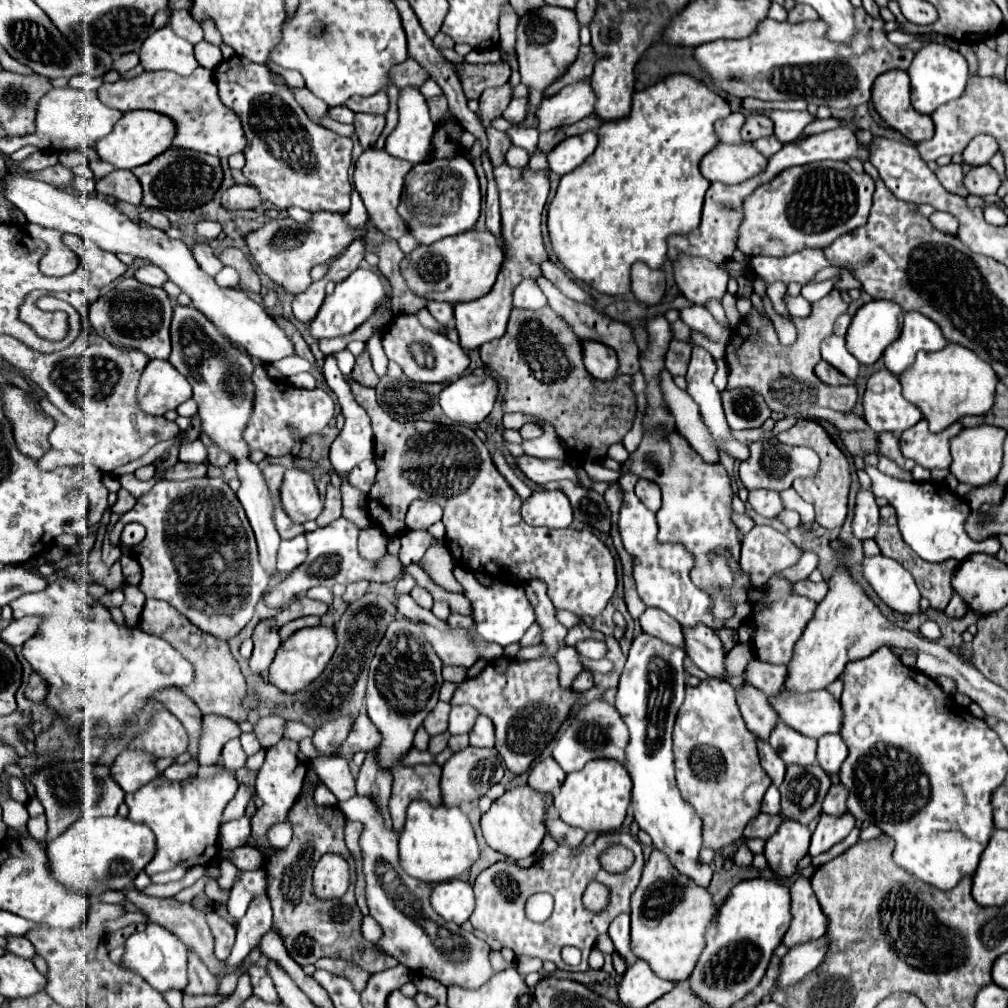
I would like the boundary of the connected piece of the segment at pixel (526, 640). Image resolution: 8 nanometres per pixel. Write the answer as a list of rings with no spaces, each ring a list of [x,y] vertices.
[[[538,621],[526,631],[526,635],[522,637],[522,641],[520,641],[520,645],[522,647],[526,647],[526,645],[538,645],[540,643],[540,637],[542,637],[542,631],[540,631],[540,625],[538,625]]]

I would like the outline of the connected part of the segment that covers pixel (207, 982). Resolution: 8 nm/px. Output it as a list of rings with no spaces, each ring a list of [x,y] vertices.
[[[188,949],[188,989],[184,989],[190,995],[204,995],[204,993],[216,993],[218,979],[208,971],[208,967],[200,961],[200,957]]]

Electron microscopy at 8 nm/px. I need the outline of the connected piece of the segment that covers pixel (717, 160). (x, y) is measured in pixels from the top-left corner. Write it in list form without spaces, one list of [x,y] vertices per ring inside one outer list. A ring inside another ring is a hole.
[[[720,143],[716,149],[704,155],[700,171],[708,181],[736,185],[762,173],[766,165],[768,159],[762,153],[758,153],[752,147],[752,143],[740,143],[740,145]]]

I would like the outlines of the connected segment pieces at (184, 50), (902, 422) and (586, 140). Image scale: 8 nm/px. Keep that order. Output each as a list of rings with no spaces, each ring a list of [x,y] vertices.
[[[162,27],[154,31],[140,49],[140,65],[144,71],[174,71],[178,75],[190,75],[198,69],[192,45],[172,35],[172,29]]]
[[[880,369],[866,385],[864,419],[874,433],[902,433],[914,427],[922,419],[922,413],[902,397],[898,377],[888,369]]]
[[[586,131],[582,135],[576,137],[568,137],[564,141],[560,141],[552,153],[548,153],[548,163],[550,163],[550,171],[564,175],[570,173],[572,169],[576,169],[580,163],[584,163],[584,159],[588,155],[594,153],[598,143],[598,137],[594,131]]]

